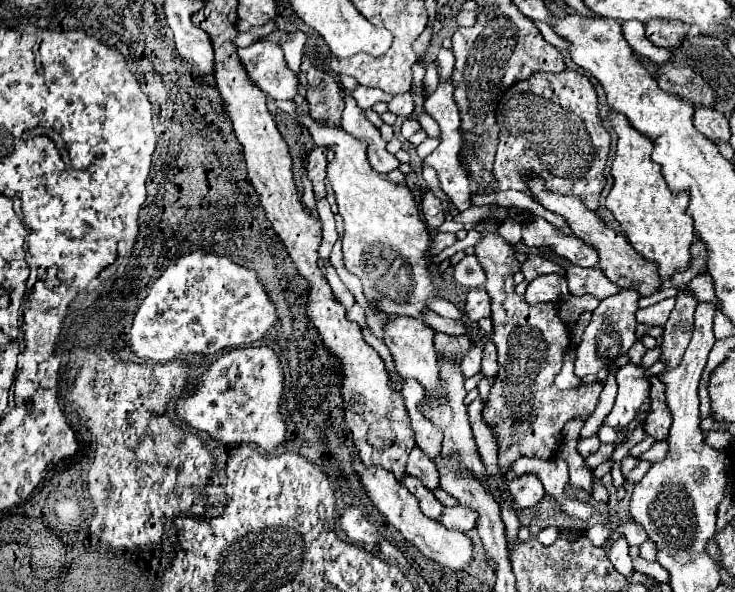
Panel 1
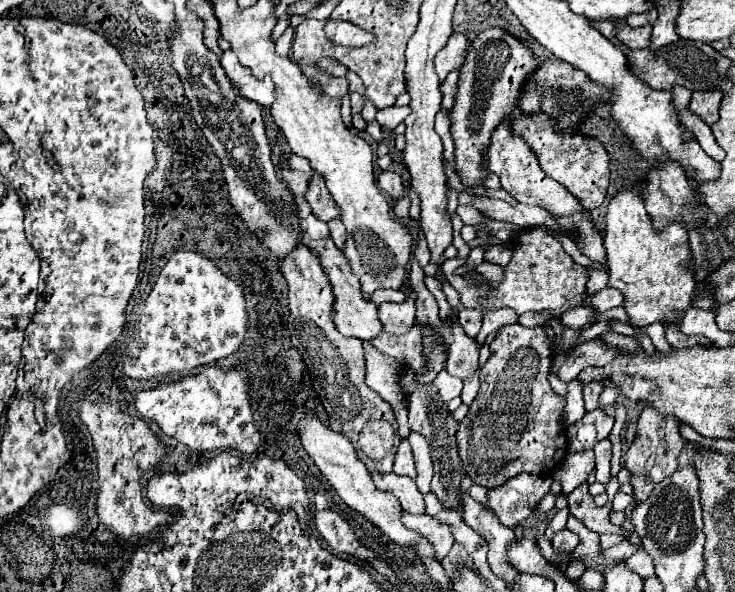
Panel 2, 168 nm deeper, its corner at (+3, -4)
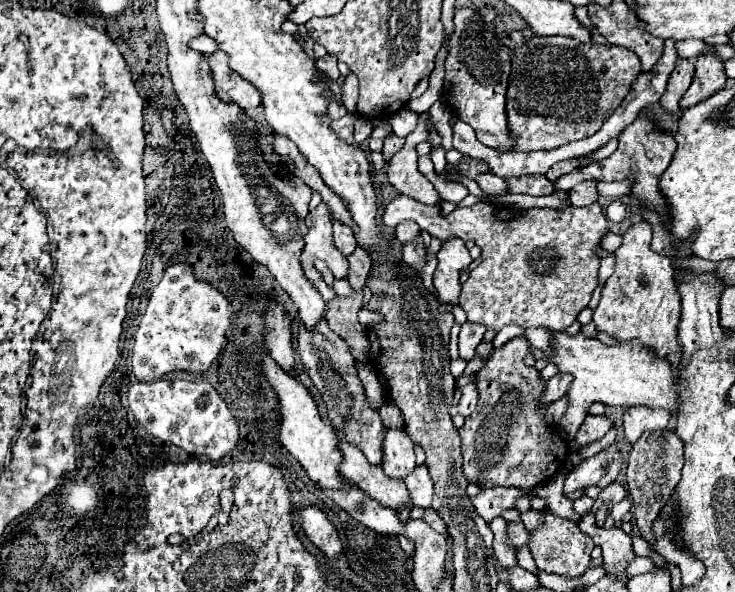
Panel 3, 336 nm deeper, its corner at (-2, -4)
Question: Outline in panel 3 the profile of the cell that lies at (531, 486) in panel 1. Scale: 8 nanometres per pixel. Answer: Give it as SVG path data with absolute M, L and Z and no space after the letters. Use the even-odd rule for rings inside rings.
M494 487L494 489L482 489L474 499L472 499L472 507L476 509L476 513L484 519L484 521L492 521L494 517L502 515L506 509L514 509L514 501L518 497L530 497L530 493L522 491L522 489L506 489L506 487Z

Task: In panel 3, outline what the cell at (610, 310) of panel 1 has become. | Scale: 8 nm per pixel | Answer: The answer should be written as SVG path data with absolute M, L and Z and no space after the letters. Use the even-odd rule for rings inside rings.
M556 373L556 375L546 383L544 393L540 395L538 403L540 403L542 407L552 405L554 401L558 401L558 399L566 393L566 389L568 389L568 385L570 385L570 383L572 383L572 377L568 377L566 373Z

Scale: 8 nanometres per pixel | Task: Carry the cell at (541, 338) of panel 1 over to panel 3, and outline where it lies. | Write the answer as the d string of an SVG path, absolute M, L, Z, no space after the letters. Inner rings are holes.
M514 337L504 347L496 349L488 359L486 367L476 375L478 389L478 405L476 411L466 419L462 429L458 429L462 439L462 455L464 455L464 477L470 483L480 485L482 489L490 487L518 487L532 491L544 479L550 479L560 471L568 459L568 443L560 437L554 427L546 427L542 409L536 409L536 401L544 391L544 381L538 379L538 371L534 367L524 365L524 357L530 353L530 345L524 337Z

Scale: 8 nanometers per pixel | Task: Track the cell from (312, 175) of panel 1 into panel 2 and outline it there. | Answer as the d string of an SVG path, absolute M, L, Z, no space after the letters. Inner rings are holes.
M313 173L309 179L309 189L305 193L305 199L309 201L313 213L323 219L329 221L333 217L339 217L339 207L335 205L335 201L331 201L331 193L327 191L327 187L323 185L323 175L321 173Z

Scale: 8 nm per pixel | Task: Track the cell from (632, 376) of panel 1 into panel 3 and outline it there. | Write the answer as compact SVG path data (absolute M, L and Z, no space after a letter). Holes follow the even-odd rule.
M588 415L584 419L584 423L580 425L580 429L578 429L578 433L574 437L574 443L578 447L590 445L590 443L602 439L610 431L610 427L612 427L612 421L608 417L592 417L592 415Z

